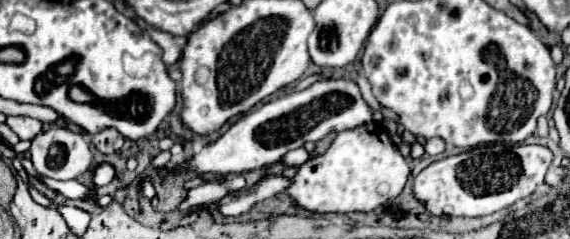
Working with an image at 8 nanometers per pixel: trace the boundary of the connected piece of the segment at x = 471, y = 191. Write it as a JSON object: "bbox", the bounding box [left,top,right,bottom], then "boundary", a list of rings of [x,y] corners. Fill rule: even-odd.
{"bbox":[413,143,551,217],"boundary":[[[487,143],[467,153],[445,157],[423,169],[413,181],[413,193],[425,203],[431,215],[481,217],[507,209],[517,199],[533,193],[543,185],[543,177],[551,165],[551,151],[541,145]]]}

